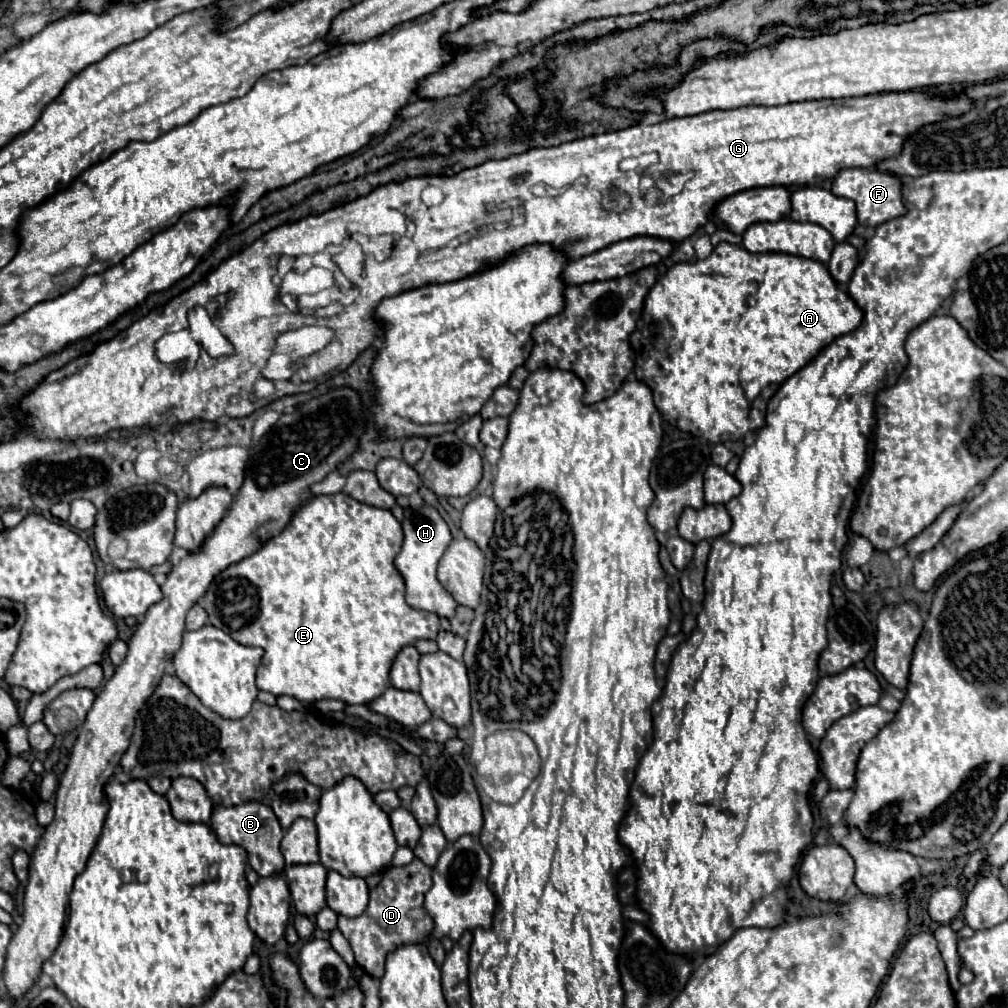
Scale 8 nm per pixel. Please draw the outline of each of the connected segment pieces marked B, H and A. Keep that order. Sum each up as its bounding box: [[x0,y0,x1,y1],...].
[[209,802,285,876],[395,506,459,620],[629,242,863,444]]

